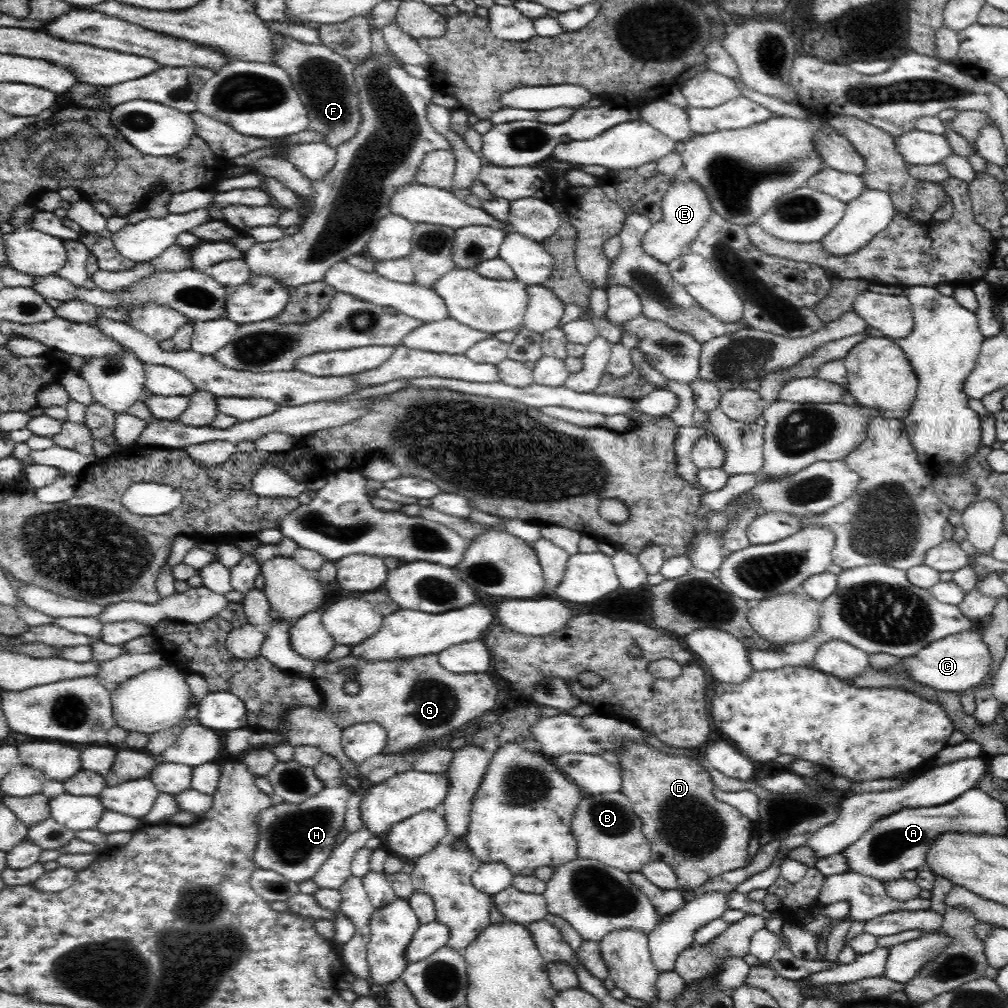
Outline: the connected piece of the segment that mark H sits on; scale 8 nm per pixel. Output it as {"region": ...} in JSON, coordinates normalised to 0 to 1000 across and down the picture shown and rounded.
{"region":[[[322,779],[317,786],[298,796],[270,797],[254,808],[254,841],[251,854],[256,861],[266,861],[278,866],[282,871],[294,875],[310,871],[319,856],[329,847],[335,839],[334,829],[342,821],[344,809],[344,796],[349,788],[345,780]]]}

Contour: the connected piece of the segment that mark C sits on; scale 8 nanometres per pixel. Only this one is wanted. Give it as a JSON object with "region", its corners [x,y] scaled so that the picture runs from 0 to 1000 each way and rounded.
{"region":[[[965,624],[924,637],[905,653],[897,652],[896,663],[909,677],[915,677],[929,685],[951,688],[953,686],[971,681],[982,668],[986,668],[985,653],[974,631],[973,626]]]}

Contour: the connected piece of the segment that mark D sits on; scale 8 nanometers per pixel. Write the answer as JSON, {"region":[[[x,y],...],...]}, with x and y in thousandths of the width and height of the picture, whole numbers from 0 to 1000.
{"region":[[[623,737],[618,743],[614,742],[614,754],[617,760],[615,765],[617,768],[617,786],[626,794],[628,798],[628,805],[636,812],[638,815],[638,826],[640,827],[641,833],[646,839],[646,848],[648,853],[657,853],[661,857],[664,857],[669,865],[672,867],[674,881],[677,883],[687,883],[694,877],[698,877],[700,873],[704,873],[706,869],[712,869],[717,865],[736,861],[740,859],[740,849],[742,849],[742,836],[749,825],[749,817],[736,806],[724,798],[713,796],[706,789],[706,776],[702,766],[696,760],[692,759],[690,754],[675,751],[665,750],[657,745],[653,745],[645,739],[639,739],[637,737]]]}

